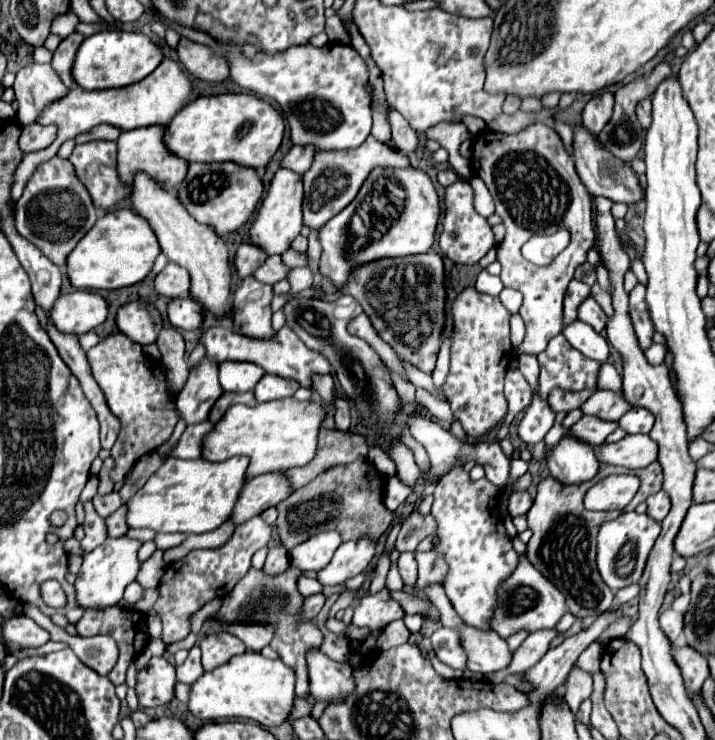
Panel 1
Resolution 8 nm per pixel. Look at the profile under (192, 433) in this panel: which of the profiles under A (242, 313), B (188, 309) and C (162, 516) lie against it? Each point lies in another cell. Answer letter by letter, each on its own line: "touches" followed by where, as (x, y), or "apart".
A: apart
B: apart
C: touches (182, 459)

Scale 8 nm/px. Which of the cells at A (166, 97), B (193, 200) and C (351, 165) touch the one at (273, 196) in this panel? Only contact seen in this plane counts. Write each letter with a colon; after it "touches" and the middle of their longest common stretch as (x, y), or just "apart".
A: apart
B: touches (261, 199)
C: touches (302, 200)

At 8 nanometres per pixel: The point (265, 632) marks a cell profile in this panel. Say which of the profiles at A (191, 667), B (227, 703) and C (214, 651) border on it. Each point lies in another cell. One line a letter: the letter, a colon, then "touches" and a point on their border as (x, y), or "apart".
A: apart
B: touches (253, 650)
C: touches (237, 638)

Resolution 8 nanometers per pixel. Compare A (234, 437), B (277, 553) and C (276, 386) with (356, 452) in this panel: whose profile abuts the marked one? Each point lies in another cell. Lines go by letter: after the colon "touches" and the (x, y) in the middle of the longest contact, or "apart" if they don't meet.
A: touches (314, 454)
B: apart
C: apart

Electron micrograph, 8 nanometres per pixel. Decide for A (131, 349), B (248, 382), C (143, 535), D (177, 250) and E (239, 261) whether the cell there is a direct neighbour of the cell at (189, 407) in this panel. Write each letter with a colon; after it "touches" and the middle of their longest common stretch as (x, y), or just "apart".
A: touches (176, 405)
B: touches (218, 378)
C: apart
D: apart
E: apart

